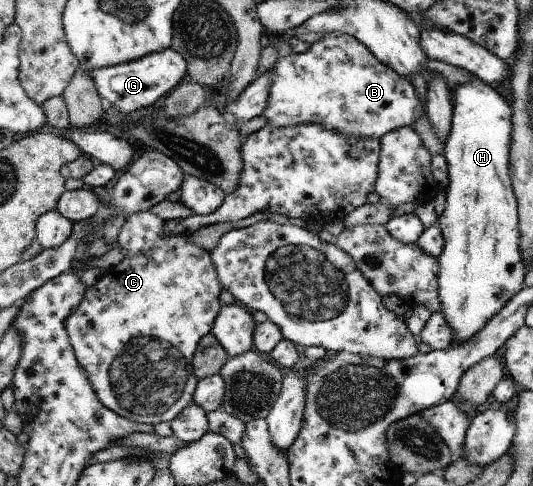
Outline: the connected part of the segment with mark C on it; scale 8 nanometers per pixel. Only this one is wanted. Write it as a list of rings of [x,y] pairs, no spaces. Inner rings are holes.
[[[153,210],[141,211],[133,213],[125,224],[121,226],[121,231],[116,242],[116,246],[125,250],[124,261],[119,262],[114,268],[104,272],[97,282],[88,288],[85,293],[84,301],[77,307],[73,318],[67,320],[67,330],[69,338],[73,338],[73,346],[77,346],[76,358],[81,358],[80,366],[85,366],[85,370],[89,370],[89,378],[93,378],[93,386],[97,386],[97,394],[101,394],[101,402],[105,402],[105,406],[109,410],[116,411],[123,418],[130,421],[138,420],[139,422],[155,425],[158,422],[171,422],[180,416],[193,400],[194,390],[198,383],[198,378],[193,371],[192,361],[195,358],[196,350],[199,348],[199,342],[203,340],[206,334],[209,334],[213,320],[219,316],[219,294],[221,294],[221,286],[217,280],[217,270],[213,268],[211,262],[212,256],[210,252],[205,252],[201,246],[191,244],[189,235],[177,234],[177,236],[165,236],[165,219],[160,215],[156,215]]]

